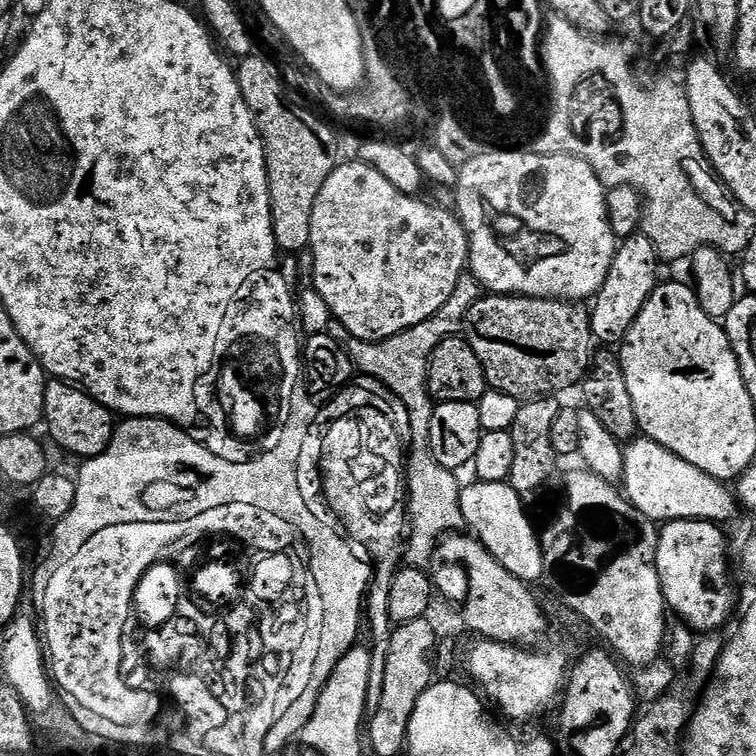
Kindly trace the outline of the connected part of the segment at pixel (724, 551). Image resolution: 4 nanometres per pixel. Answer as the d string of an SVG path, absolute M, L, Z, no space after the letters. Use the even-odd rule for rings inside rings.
M669 520L656 537L656 569L664 602L696 634L719 633L736 608L736 588L728 581L730 552L728 556L728 540L724 531L721 525L711 524L709 520Z

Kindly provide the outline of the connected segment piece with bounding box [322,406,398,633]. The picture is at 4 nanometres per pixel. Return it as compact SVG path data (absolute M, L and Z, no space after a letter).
M353 407L351 413L338 418L326 430L322 453L323 503L328 512L332 511L340 519L339 527L346 533L347 539L353 545L361 544L369 552L367 555L375 561L374 575L366 593L366 624L374 631L384 633L390 628L388 599L392 575L398 564L394 557L384 556L384 552L392 552L392 536L396 536L396 532L384 532L384 420L388 415L385 409Z

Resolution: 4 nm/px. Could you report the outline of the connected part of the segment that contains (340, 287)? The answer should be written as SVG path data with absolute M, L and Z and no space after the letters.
M337 163L314 201L308 243L314 254L311 287L326 298L332 319L346 326L349 336L385 340L402 330L410 330L410 326L418 326L418 322L426 322L426 318L446 306L450 294L454 294L454 286L458 286L468 268L468 236L455 215L440 217L420 198L407 196L390 186L370 165L351 163Z

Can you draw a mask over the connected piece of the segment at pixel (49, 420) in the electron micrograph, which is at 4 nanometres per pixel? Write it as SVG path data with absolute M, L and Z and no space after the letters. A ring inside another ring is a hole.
M49 379L44 385L44 419L52 440L65 453L91 458L108 449L114 431L114 413L83 388L66 380Z

